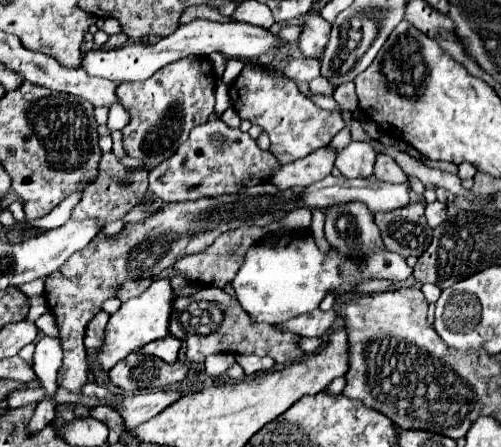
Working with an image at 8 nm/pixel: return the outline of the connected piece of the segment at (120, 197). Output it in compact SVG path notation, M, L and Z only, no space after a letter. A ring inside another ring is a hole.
M112 152L102 154L100 178L86 188L86 192L82 194L82 200L72 210L72 218L74 220L84 220L84 218L94 216L94 218L100 218L100 220L106 220L106 222L118 220L118 216L122 216L122 212L128 212L132 206L138 204L138 200L142 200L142 196L146 196L146 192L148 192L148 172L146 168L129 168L124 166ZM126 176L134 178L134 184L122 186L122 184L116 182L118 178L126 178Z

